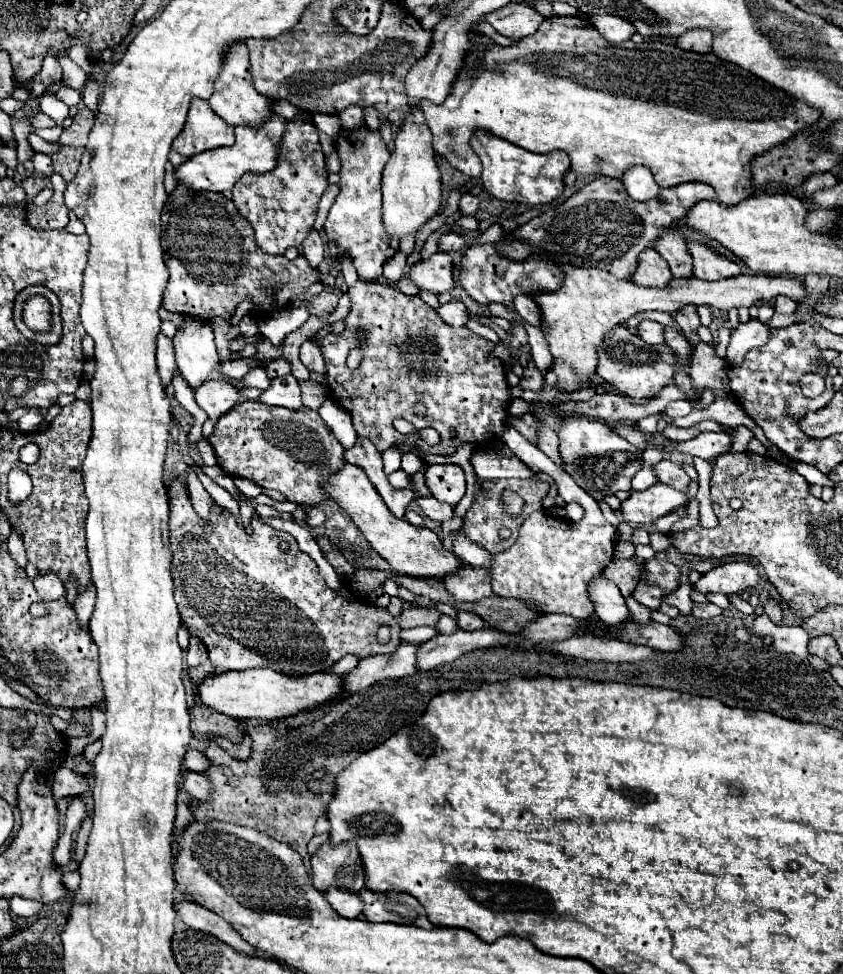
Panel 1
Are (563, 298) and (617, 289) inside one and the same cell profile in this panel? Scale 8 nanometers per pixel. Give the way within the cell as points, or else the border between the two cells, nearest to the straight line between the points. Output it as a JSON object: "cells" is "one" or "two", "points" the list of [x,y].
{"cells":"one","points":[[592,299]]}

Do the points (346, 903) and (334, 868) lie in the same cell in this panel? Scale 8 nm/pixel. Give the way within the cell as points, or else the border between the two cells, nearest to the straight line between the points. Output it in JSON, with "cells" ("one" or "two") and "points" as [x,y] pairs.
{"cells":"two","points":[[325,895],[326,891],[330,890],[330,887],[337,888],[337,890],[342,890],[353,894],[359,894]]}

